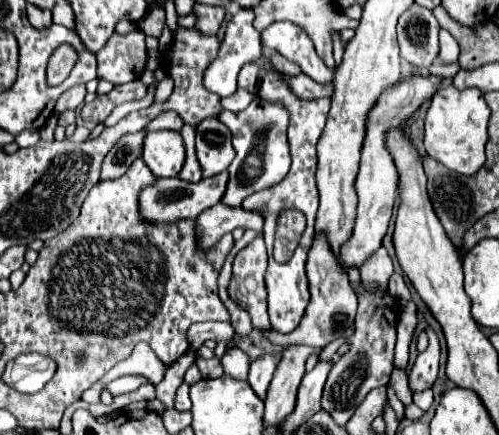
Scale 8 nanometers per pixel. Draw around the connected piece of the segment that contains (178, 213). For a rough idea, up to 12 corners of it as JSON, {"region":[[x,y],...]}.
{"region":[[227,173],[199,183],[155,177],[139,193],[149,223],[195,219],[217,205]]}

